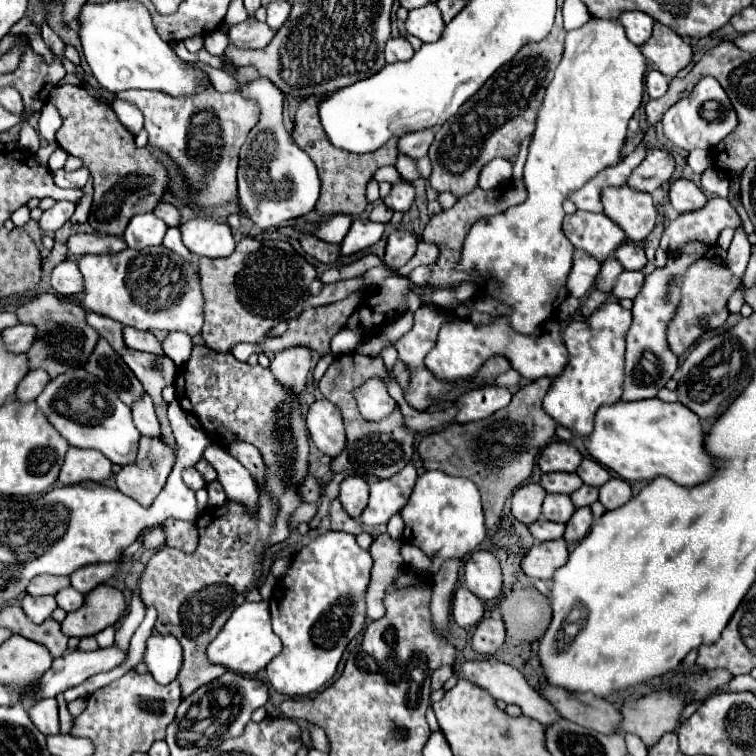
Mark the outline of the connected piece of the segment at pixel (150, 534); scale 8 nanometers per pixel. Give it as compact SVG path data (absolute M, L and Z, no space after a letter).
M163 526L147 528L141 532L141 536L143 536L143 546L151 548L151 550L157 550L159 546L165 544L165 528Z

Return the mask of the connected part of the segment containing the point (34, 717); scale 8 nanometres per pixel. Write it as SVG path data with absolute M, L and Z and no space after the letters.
M39 700L37 704L29 706L31 722L43 732L43 734L57 734L59 732L59 716L57 716L57 700Z

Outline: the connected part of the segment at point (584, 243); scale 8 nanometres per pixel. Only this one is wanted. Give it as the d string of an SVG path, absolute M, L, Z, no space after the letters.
M583 210L565 216L563 230L575 248L585 250L589 256L595 256L595 260L601 262L605 262L625 240L625 232L605 214Z

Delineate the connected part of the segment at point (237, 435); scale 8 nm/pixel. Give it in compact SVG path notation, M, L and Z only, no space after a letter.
M193 346L191 358L187 364L179 370L175 380L175 394L177 402L191 414L195 414L205 428L205 432L213 438L211 442L217 446L227 448L233 440L245 440L255 444L263 452L263 460L267 464L267 496L259 496L259 510L253 516L247 514L247 510L241 504L225 502L221 508L211 508L203 512L197 520L199 526L199 546L193 554L185 554L179 550L173 550L169 546L159 548L159 552L153 552L151 560L145 566L143 580L141 580L141 596L145 606L153 606L159 612L157 618L157 632L159 634L171 634L175 636L183 646L183 664L179 670L179 682L183 698L187 698L191 692L201 688L203 684L209 684L211 680L225 674L223 666L215 666L205 658L205 650L209 642L221 632L223 624L229 620L231 612L245 602L249 590L253 590L261 578L261 560L263 552L273 546L275 542L283 542L289 538L289 526L287 516L301 504L297 496L297 484L307 474L307 456L309 456L309 436L305 422L301 418L301 398L289 396L287 390L279 386L279 382L273 378L269 368L263 366L249 366L247 362L235 360L231 354L209 350L207 346Z

